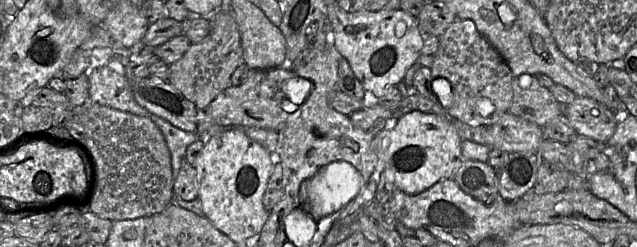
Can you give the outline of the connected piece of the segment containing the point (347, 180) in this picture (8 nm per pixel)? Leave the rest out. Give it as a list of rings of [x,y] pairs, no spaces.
[[[335,161],[326,165],[306,185],[309,213],[319,218],[344,208],[361,186],[362,176],[350,163]]]

